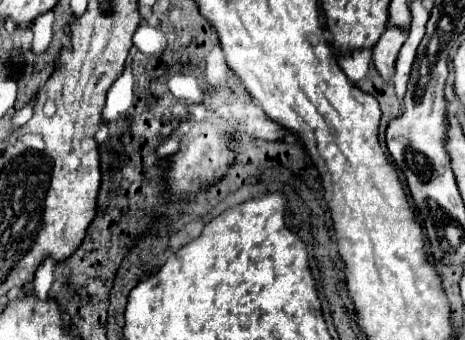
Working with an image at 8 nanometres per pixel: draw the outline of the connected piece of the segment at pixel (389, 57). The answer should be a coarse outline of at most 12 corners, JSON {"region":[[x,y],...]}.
{"region":[[388,28],[372,48],[374,66],[384,80],[408,32]]}

